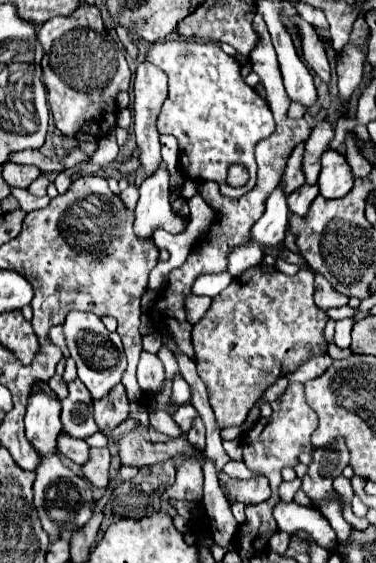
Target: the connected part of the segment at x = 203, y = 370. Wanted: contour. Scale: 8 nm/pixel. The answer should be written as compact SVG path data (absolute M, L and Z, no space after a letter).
M269 265L251 267L213 297L205 317L193 325L197 371L209 391L209 403L217 405L221 429L243 425L251 407L279 375L293 373L305 359L327 355L323 331L329 315L313 301L313 279L311 269L287 277Z

